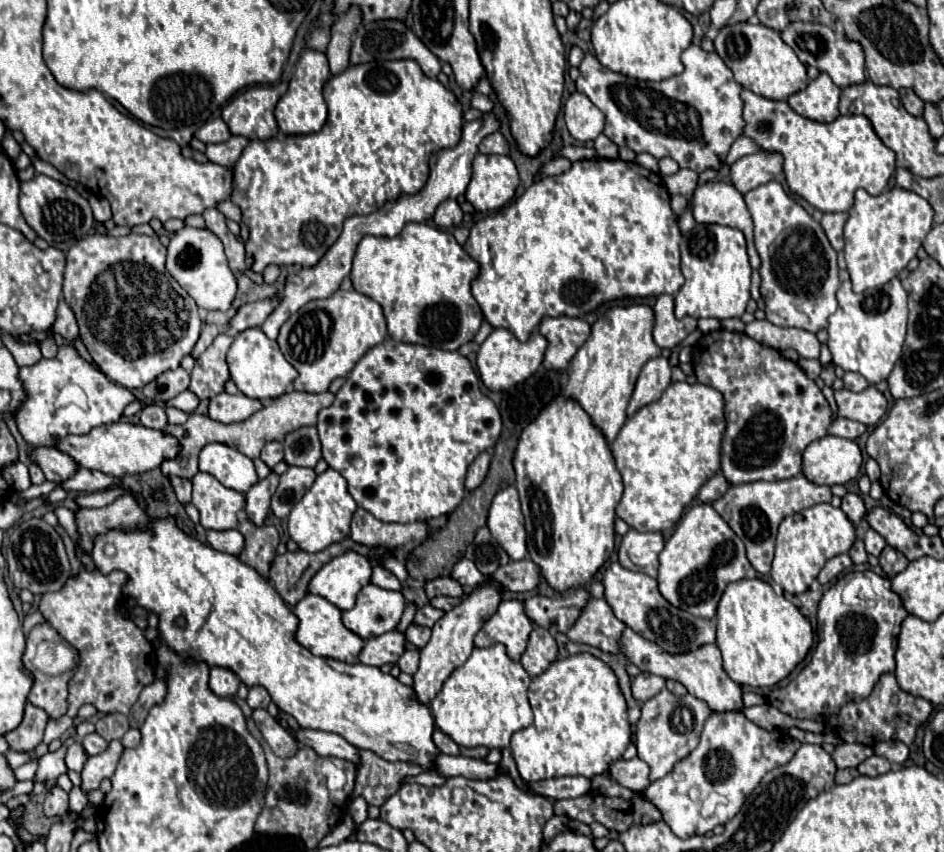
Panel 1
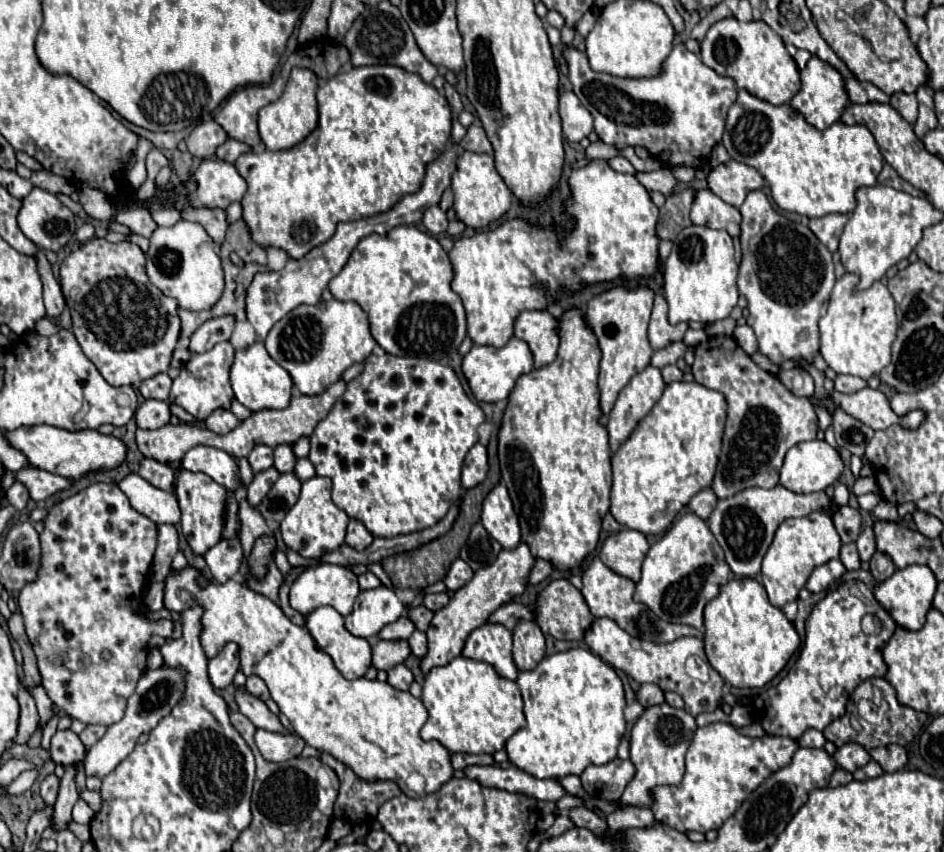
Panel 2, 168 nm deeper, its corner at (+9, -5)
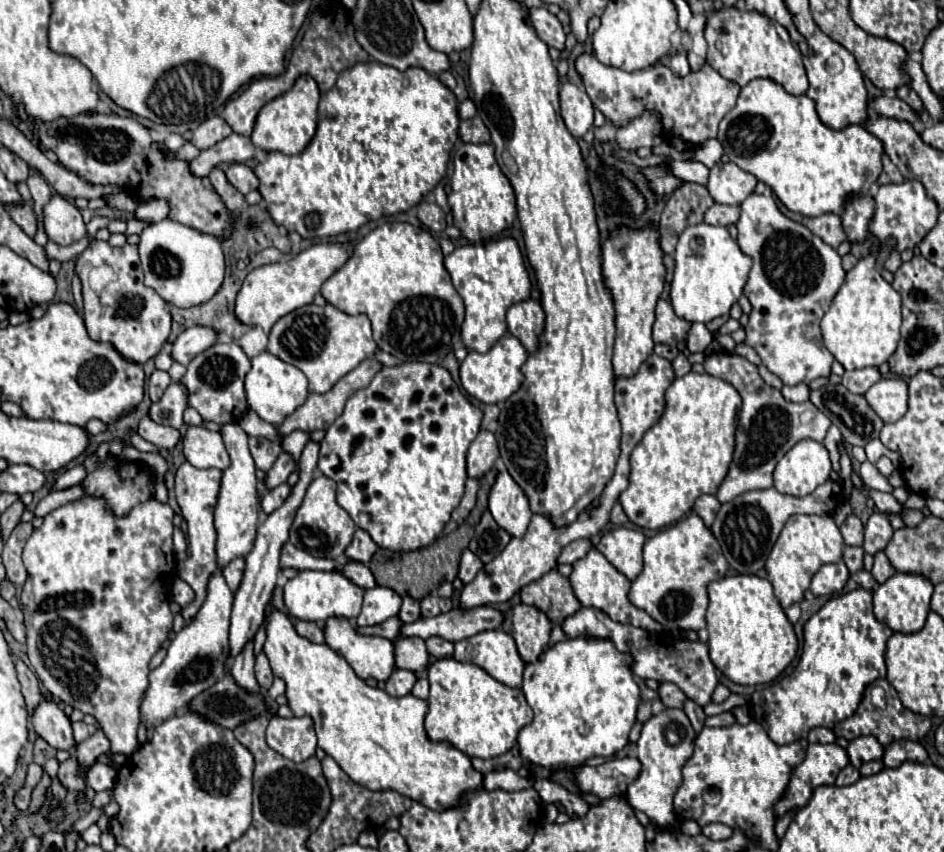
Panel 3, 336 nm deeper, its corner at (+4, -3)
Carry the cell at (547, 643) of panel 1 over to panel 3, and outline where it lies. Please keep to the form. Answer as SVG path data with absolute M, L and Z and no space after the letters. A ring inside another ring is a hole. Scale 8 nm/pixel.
M523 602L511 606L505 612L501 628L515 638L517 650L525 662L533 662L539 658L551 634L551 622L545 616L545 612Z

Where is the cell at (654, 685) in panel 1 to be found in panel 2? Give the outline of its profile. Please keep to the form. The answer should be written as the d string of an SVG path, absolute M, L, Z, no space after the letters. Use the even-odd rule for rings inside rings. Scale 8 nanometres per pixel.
M640 684L640 688L636 690L636 700L644 708L648 708L648 706L654 706L654 704L662 704L664 692L656 684Z

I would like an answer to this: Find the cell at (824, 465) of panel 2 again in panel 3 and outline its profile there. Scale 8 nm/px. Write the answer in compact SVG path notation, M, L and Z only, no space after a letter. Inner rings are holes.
M801 440L777 462L773 482L781 494L807 496L829 480L829 472L831 460L827 448L815 440Z

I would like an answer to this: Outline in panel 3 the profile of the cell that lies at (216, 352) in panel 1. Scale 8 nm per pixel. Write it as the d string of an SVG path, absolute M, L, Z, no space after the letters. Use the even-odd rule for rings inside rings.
M237 342L229 344L213 344L205 352L197 354L187 364L187 374L183 376L183 384L189 390L189 406L195 408L207 422L227 424L227 422L239 422L241 416L247 412L247 400L245 400L245 374L249 372L249 358L241 350Z

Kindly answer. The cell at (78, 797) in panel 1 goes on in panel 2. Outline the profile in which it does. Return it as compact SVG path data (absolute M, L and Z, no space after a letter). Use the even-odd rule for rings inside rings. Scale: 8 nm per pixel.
M78 800L76 806L74 806L74 810L72 810L72 820L78 822L78 824L90 824L92 816L94 816L92 808L84 800Z

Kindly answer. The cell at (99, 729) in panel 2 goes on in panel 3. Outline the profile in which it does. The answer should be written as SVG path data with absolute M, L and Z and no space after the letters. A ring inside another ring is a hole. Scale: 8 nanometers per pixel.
M73 722L71 728L73 728L73 738L75 738L77 744L83 742L83 740L87 740L89 736L93 736L93 732L97 730L97 726L89 726L85 722Z

